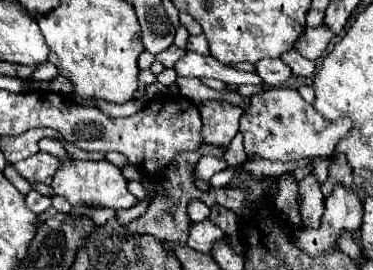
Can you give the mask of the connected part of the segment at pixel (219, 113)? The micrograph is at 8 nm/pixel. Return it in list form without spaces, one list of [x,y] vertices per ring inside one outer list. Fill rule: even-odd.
[[[217,99],[203,101],[197,105],[197,109],[201,111],[201,121],[203,121],[201,131],[205,135],[205,143],[225,149],[237,135],[239,117],[243,115],[245,109],[229,101],[217,101]]]

